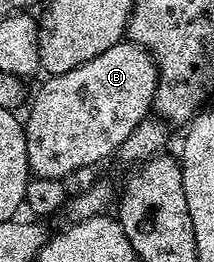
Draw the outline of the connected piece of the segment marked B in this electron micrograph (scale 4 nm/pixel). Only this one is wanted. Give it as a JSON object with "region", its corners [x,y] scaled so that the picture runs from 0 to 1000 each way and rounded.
{"region":[[[565,153],[477,214],[439,214],[402,244],[364,260],[327,260],[327,275],[252,282],[201,302],[187,347],[145,363],[140,401],[126,408],[131,450],[112,466],[121,519],[121,595],[131,645],[178,679],[276,679],[294,687],[346,641],[449,634],[481,603],[505,603],[556,576],[561,553],[664,473],[664,458],[696,447],[710,420],[710,382],[738,321],[729,233],[682,191],[626,160]]]}

